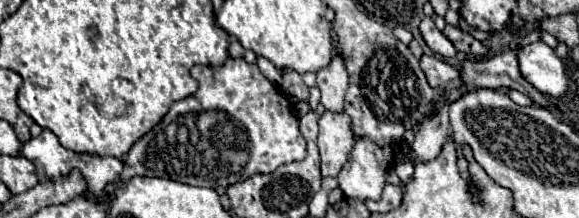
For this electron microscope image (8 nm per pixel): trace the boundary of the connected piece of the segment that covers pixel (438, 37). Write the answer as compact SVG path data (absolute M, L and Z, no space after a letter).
M424 17L424 19L422 19L422 23L420 23L420 33L422 33L426 45L428 45L434 53L438 53L438 55L442 55L442 57L454 57L454 55L456 55L454 45L448 41L448 37L446 37L440 29L436 29L432 17Z

